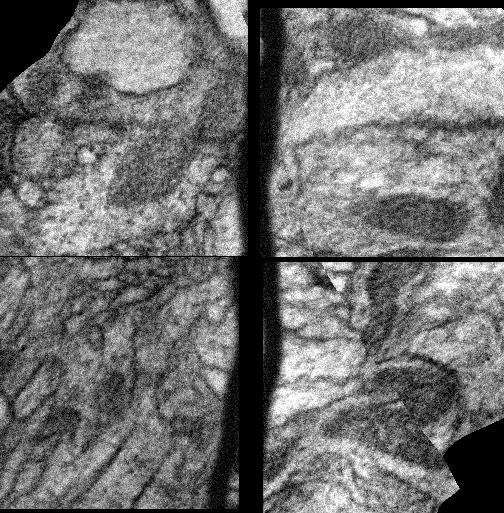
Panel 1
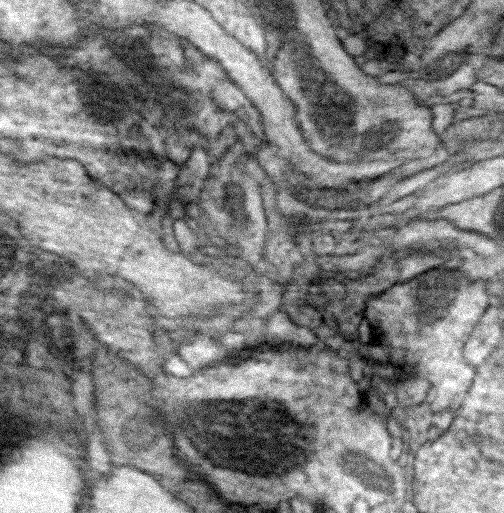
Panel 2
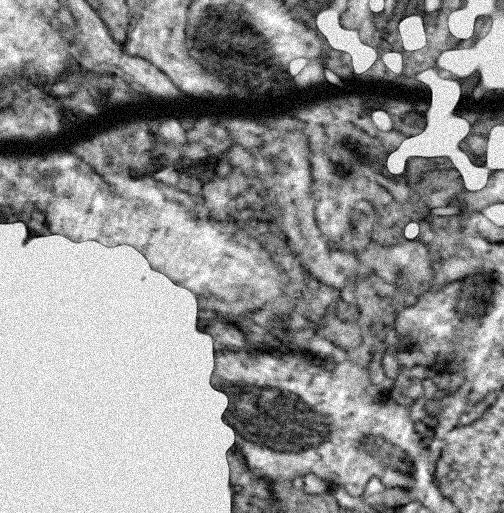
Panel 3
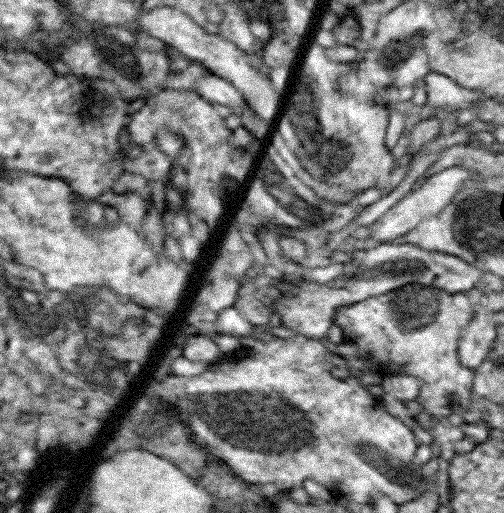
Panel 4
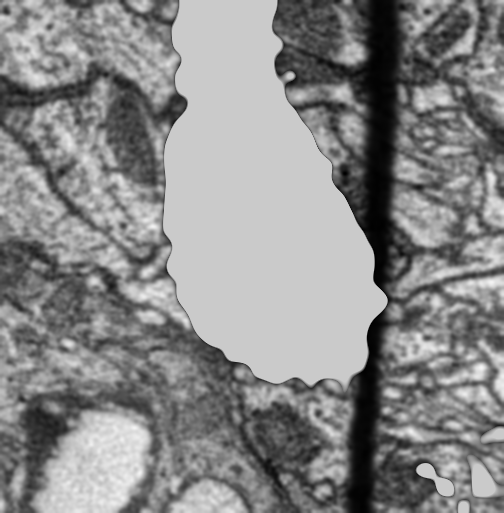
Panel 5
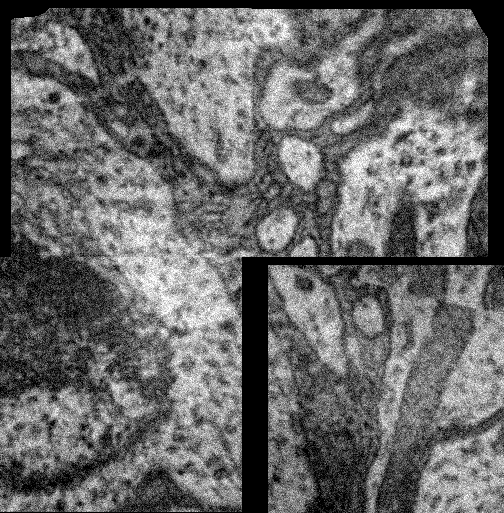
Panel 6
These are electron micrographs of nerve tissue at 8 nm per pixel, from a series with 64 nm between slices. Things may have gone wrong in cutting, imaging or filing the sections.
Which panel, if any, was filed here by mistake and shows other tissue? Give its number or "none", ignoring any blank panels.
6

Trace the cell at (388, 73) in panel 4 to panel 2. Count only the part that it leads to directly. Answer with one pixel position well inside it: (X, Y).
(447, 62)

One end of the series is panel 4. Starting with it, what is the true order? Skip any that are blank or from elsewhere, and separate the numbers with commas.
4, 2, 3, 1, 5

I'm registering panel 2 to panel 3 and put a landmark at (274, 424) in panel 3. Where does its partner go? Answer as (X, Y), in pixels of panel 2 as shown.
(252, 446)

